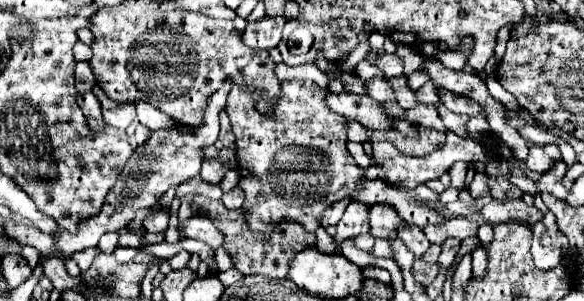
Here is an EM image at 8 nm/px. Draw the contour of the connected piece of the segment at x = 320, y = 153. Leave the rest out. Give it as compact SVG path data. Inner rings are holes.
M285 80L281 88L281 98L277 104L277 114L273 118L263 118L253 108L253 98L249 94L243 94L241 88L233 86L227 96L227 114L231 120L233 134L237 136L237 170L241 174L241 188L245 192L245 208L249 210L249 228L253 232L269 232L277 220L297 220L299 224L305 224L311 232L315 232L321 224L321 214L325 208L329 208L333 202L343 200L345 196L351 196L363 204L375 206L375 204L387 204L391 206L405 222L411 226L425 228L427 224L441 226L449 218L433 206L433 202L425 202L415 198L407 188L395 188L383 180L365 180L363 188L357 190L355 184L365 178L365 170L357 166L353 156L347 150L347 136L345 136L345 118L331 112L325 104L327 88L319 88L311 80Z

